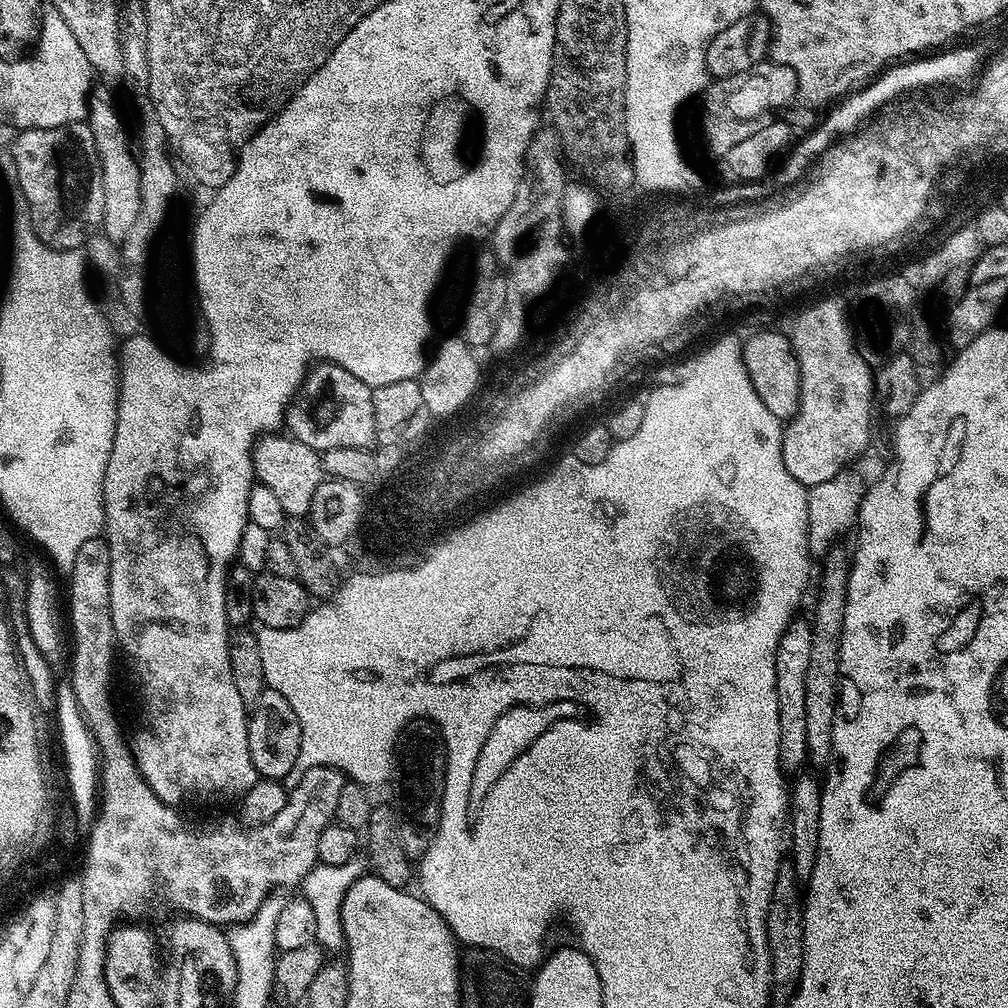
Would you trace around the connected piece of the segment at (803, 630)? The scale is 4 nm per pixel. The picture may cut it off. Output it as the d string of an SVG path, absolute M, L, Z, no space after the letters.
M793 618L788 623L778 646L776 655L776 693L778 694L778 726L780 727L780 767L785 773L795 773L800 763L808 757L806 742L806 666L810 666L810 642L812 641L812 625L807 619Z

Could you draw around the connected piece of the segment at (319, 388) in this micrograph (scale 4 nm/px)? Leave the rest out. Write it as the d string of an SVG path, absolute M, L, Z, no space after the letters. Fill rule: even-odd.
M324 362L319 365L319 368L320 373L317 374L316 381L312 385L309 383L303 389L304 404L295 405L297 418L300 420L336 420L336 425L332 428L332 436L339 447L371 449L376 435L378 436L376 411L372 401L373 389L369 388L366 382L354 378L350 370L337 364ZM351 424L357 424L360 432L352 433Z

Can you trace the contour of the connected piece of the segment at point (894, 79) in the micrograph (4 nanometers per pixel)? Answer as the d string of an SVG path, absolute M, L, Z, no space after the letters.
M978 42L972 46L962 46L952 52L946 52L944 54L942 54L943 52L940 52L925 58L916 58L889 67L863 88L853 93L849 93L840 103L831 107L828 110L830 112L823 118L822 122L796 146L794 144L791 147L791 150L787 153L787 156L789 156L784 166L779 169L776 168L773 171L778 186L793 185L794 183L797 183L811 167L812 161L815 161L821 156L838 137L855 131L878 109L881 109L888 103L894 101L892 99L896 96L906 94L912 90L944 84L950 80L964 80L970 75L973 77L981 67L981 64L987 59L989 52L990 49L988 50L986 43Z

